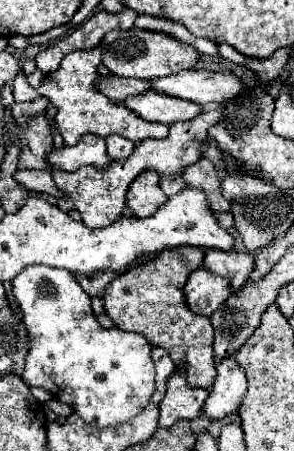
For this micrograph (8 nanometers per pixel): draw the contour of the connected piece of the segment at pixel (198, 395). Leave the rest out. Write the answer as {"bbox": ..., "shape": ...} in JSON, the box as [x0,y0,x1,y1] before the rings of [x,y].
{"bbox":[160,372,208,428],"shape":[[[174,372],[168,380],[168,390],[160,402],[160,426],[168,428],[176,420],[194,420],[202,412],[208,398],[204,388],[192,388],[182,372]]]}

